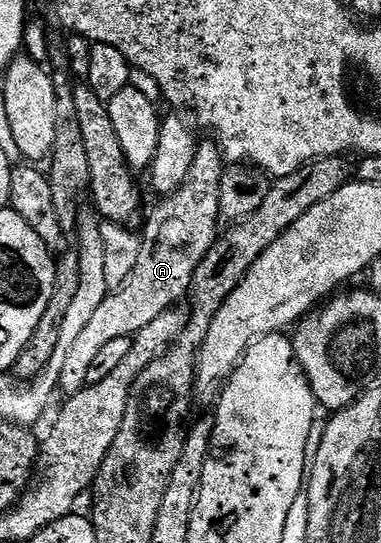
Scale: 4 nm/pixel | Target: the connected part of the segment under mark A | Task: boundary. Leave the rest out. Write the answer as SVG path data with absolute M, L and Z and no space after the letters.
M205 141L197 143L192 168L188 168L184 182L180 184L178 190L165 195L159 201L162 203L151 212L146 227L140 230L142 247L140 256L136 260L136 268L132 268L132 272L128 272L128 276L124 276L122 283L111 289L104 302L100 304L100 308L96 308L96 312L92 312L88 324L77 327L75 334L78 335L68 342L66 355L60 359L62 367L58 377L58 390L61 393L64 392L63 395L75 394L88 385L88 368L92 368L92 359L96 356L96 352L100 352L100 348L104 344L108 344L109 341L116 338L130 338L139 330L143 330L156 316L160 316L164 311L178 304L181 298L183 301L187 297L200 260L204 260L204 256L212 248L212 244L220 233L220 186L224 159L222 151L218 149L217 142Z

